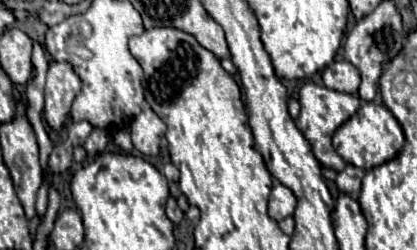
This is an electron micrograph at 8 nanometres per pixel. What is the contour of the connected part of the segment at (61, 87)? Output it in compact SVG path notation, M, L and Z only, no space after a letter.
M53 61L47 71L47 85L45 85L45 121L51 129L59 131L65 127L69 109L77 93L81 91L81 79L71 69L69 63Z

